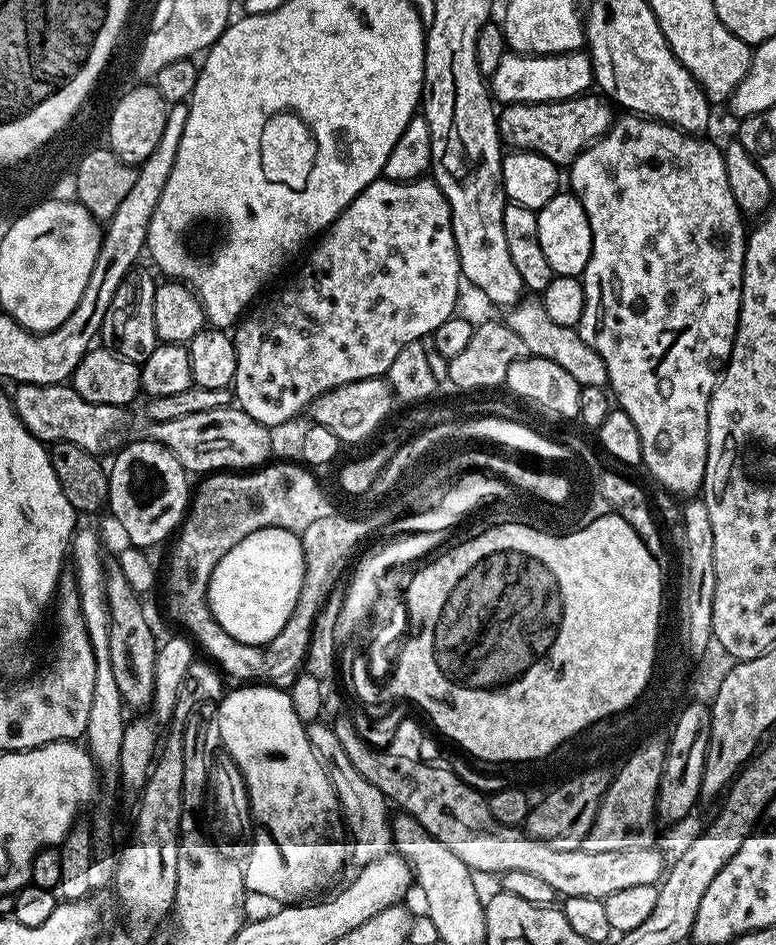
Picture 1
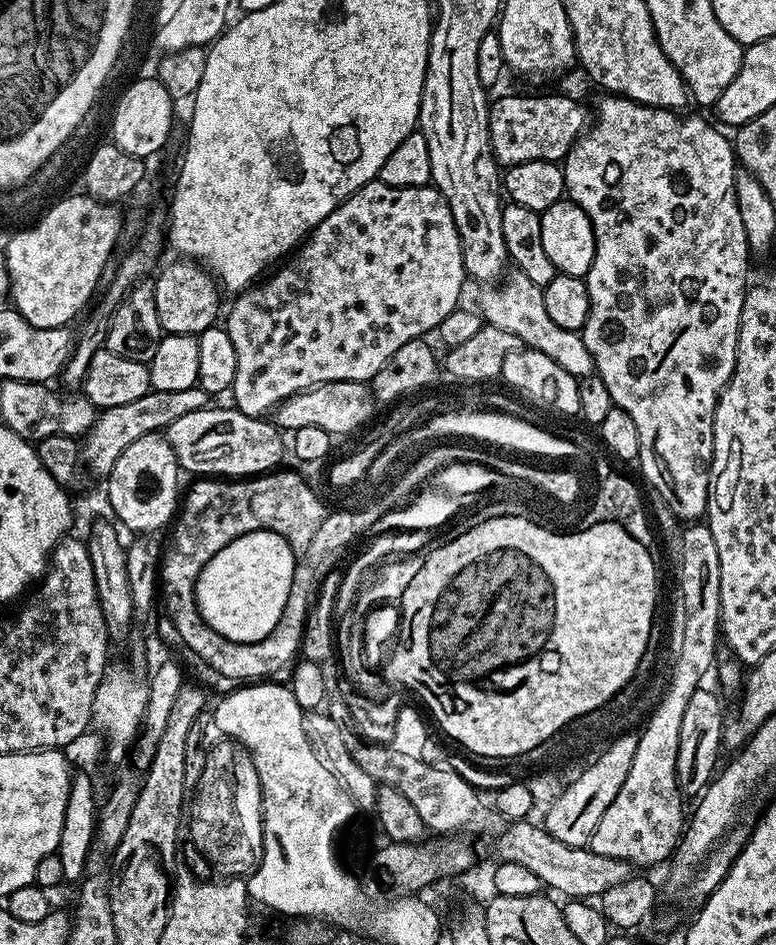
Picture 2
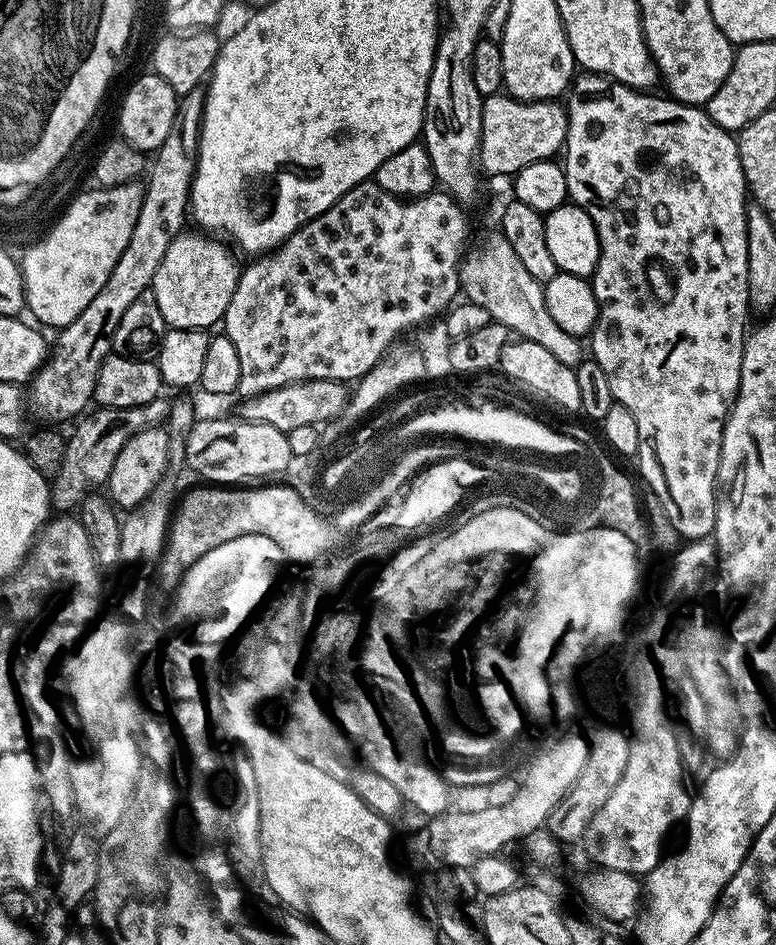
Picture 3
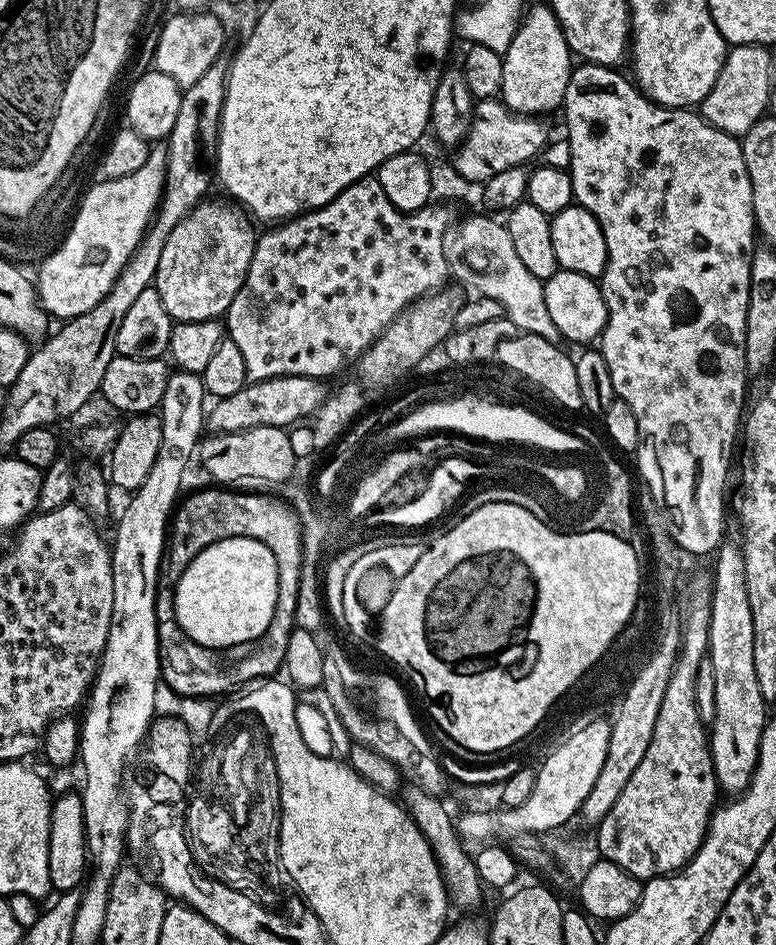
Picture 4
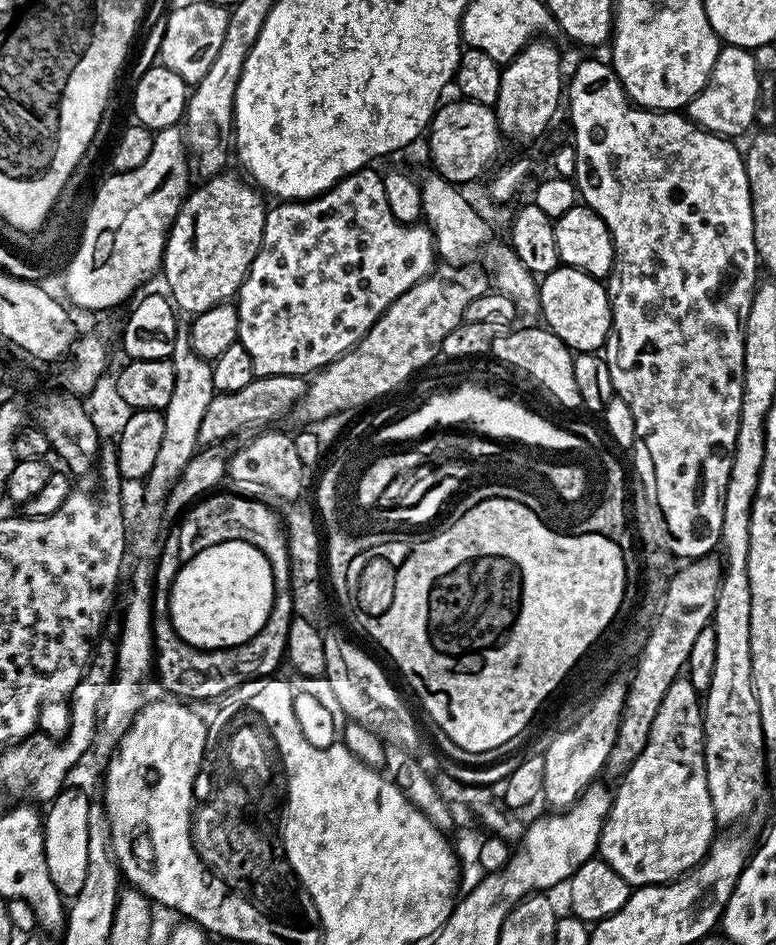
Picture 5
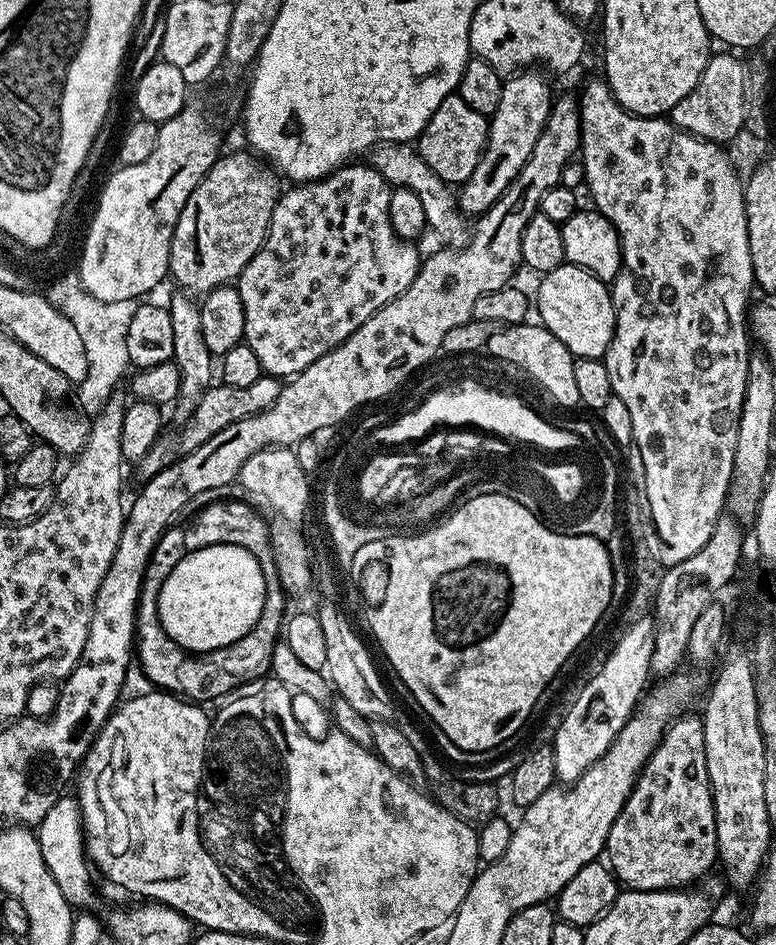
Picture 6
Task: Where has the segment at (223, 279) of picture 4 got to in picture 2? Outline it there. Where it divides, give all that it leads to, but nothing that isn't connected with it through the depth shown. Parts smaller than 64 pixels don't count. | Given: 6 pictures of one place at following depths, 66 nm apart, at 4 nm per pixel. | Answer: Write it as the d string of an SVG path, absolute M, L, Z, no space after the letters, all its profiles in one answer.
M176 262L180 264L168 264L164 269L159 269L160 277L155 277L154 283L154 302L158 310L158 322L160 323L161 333L177 336L178 334L186 334L187 336L196 336L204 332L207 328L213 327L217 323L216 315L220 312L220 296L221 289L218 287L217 281L207 268L201 268L195 262Z

